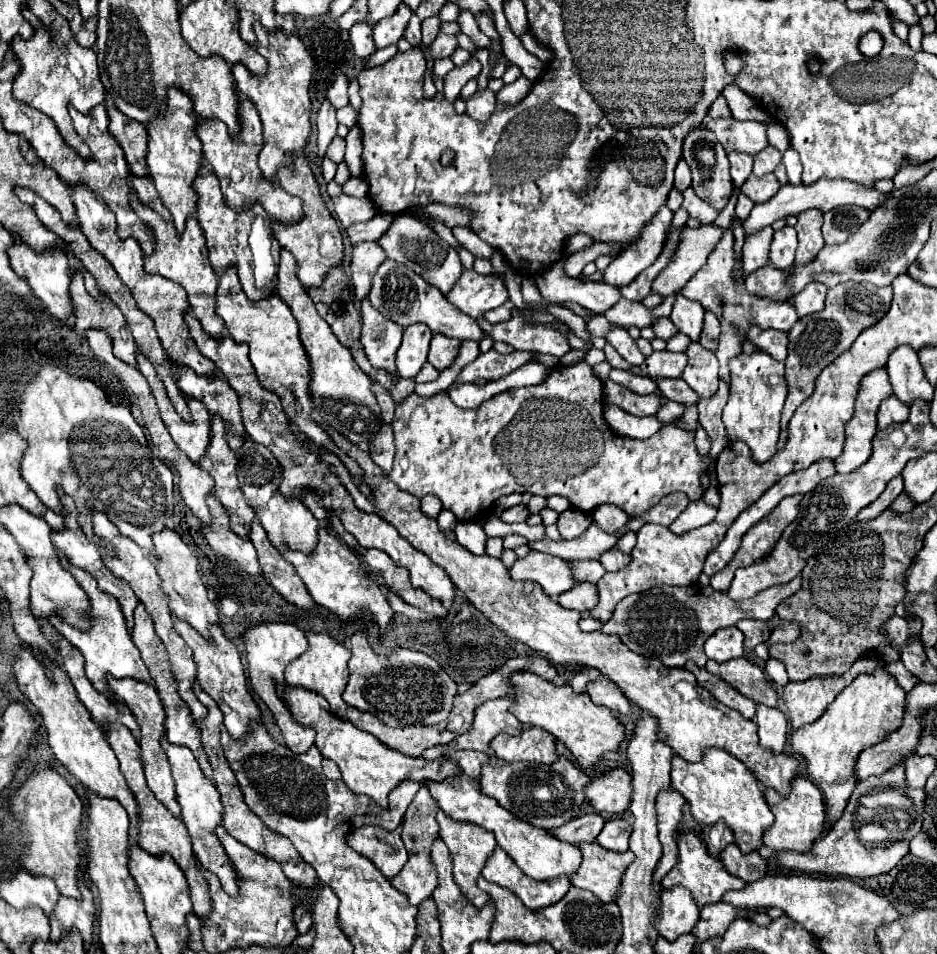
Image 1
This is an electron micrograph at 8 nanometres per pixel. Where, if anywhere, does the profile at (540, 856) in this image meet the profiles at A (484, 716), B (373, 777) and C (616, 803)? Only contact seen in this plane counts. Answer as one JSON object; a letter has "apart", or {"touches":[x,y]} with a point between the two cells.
{"A":{"touches":[467,748]},"B":{"touches":[447,777]},"C":"apart"}

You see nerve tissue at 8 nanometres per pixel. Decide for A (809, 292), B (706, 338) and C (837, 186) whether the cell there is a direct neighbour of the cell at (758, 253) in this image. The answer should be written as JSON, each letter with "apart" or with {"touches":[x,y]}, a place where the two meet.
{"A":"apart","B":"apart","C":{"touches":[758,230]}}

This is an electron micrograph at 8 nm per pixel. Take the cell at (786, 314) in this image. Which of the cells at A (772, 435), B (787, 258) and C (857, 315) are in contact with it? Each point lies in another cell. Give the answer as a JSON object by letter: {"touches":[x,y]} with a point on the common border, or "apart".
{"A":{"touches":[728,366]},"B":"apart","C":{"touches":[792,326]}}

